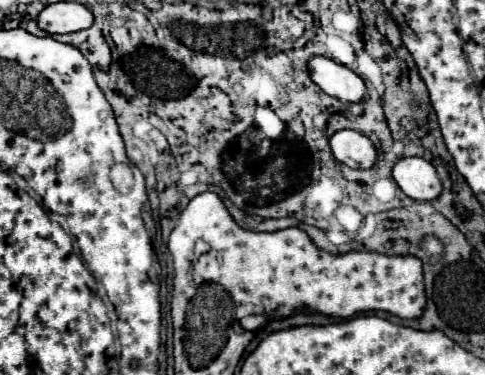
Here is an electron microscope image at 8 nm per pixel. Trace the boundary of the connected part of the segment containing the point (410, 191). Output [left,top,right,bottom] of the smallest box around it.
[392,157,442,201]

